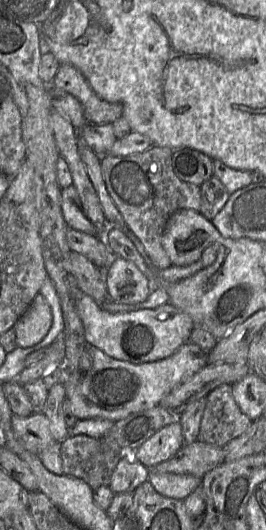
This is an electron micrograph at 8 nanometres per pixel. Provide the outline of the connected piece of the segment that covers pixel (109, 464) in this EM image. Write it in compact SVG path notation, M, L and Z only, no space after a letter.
M86 435L69 436L59 444L64 474L77 477L94 490L109 486L112 474L121 459L100 439Z

